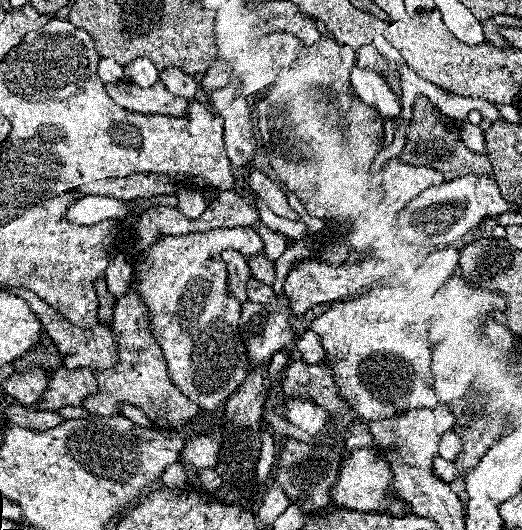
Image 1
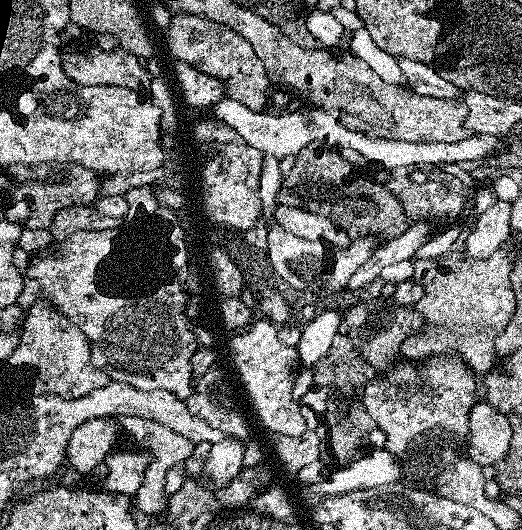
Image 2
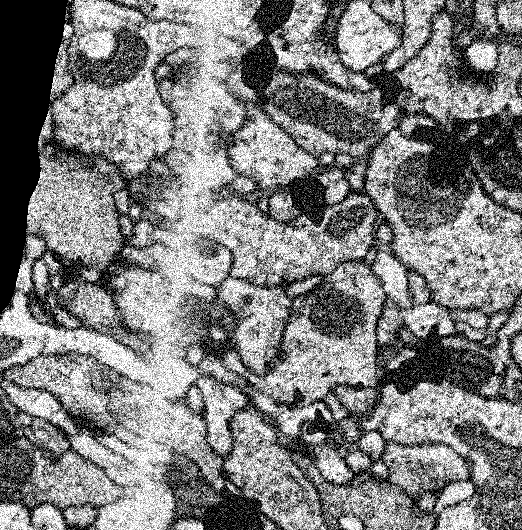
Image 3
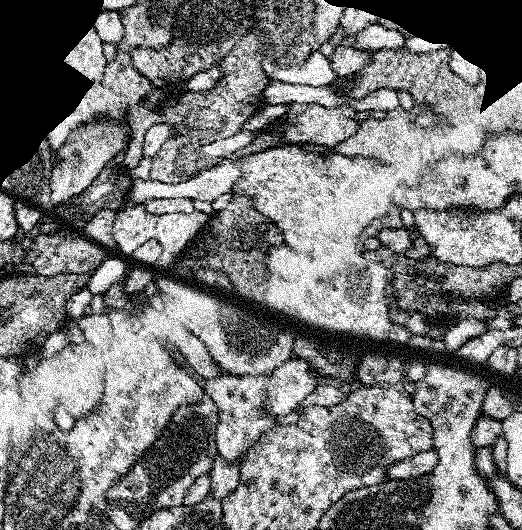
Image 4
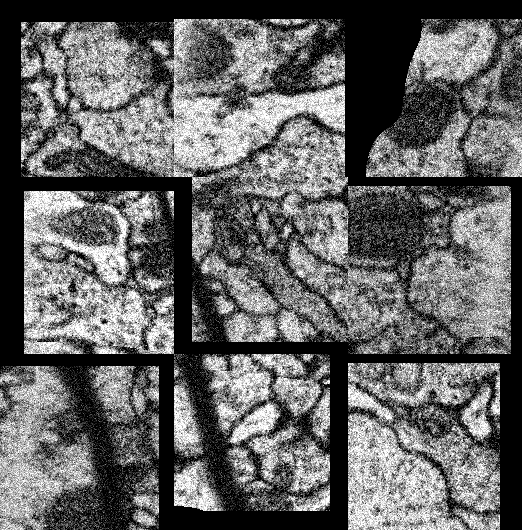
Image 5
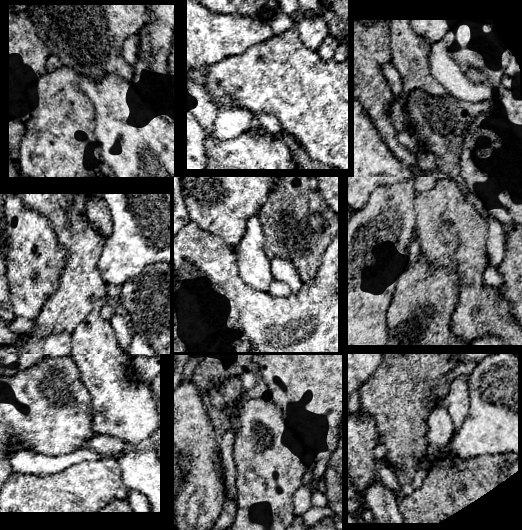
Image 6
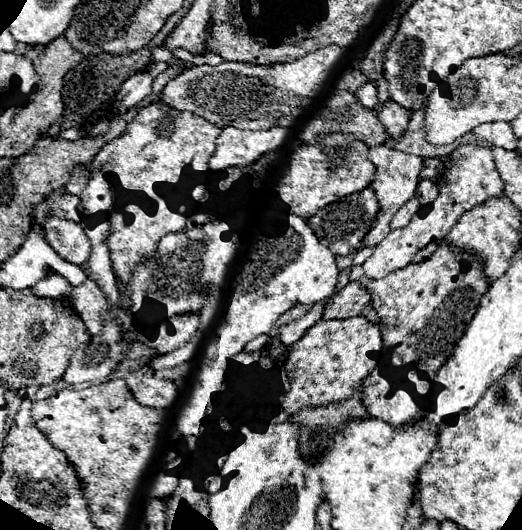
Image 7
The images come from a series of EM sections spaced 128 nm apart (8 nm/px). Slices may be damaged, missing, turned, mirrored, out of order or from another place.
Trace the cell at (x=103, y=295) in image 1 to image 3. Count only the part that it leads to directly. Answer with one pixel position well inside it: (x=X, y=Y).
(x=489, y=371)

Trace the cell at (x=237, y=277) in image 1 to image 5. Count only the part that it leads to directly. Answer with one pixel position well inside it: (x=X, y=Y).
(x=6, y=445)

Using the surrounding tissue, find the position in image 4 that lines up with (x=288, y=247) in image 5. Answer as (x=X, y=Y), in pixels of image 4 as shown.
(x=432, y=244)

